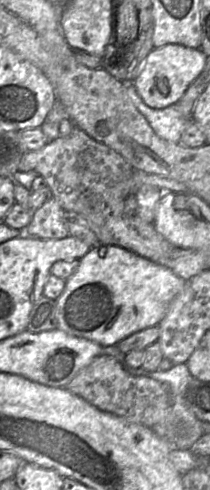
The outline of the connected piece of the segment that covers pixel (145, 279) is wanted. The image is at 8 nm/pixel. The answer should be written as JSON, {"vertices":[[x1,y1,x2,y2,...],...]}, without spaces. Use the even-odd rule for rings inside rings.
{"vertices":[[99,245,89,250,75,272,66,280,61,295,55,300,58,329,84,337,102,346,116,345,129,335,157,326,166,315,172,300,182,291,186,280,168,267,117,245]]}

